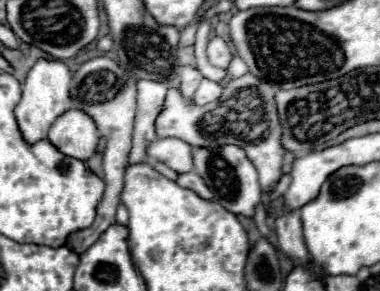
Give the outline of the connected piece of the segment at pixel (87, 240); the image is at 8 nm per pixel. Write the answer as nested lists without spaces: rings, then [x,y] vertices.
[[[100,56],[100,58],[84,62],[78,68],[78,72],[72,76],[70,94],[72,94],[74,108],[84,110],[96,122],[100,136],[104,136],[108,140],[108,150],[104,150],[106,192],[104,192],[102,202],[98,204],[96,220],[90,228],[74,232],[66,242],[66,246],[72,252],[84,254],[84,250],[88,250],[94,242],[98,242],[100,234],[104,234],[104,230],[108,230],[108,226],[112,226],[116,222],[114,216],[116,216],[120,192],[122,192],[122,186],[124,186],[124,170],[128,166],[128,154],[130,154],[130,148],[132,148],[132,126],[134,126],[134,116],[136,116],[136,78],[132,78],[114,60]]]

